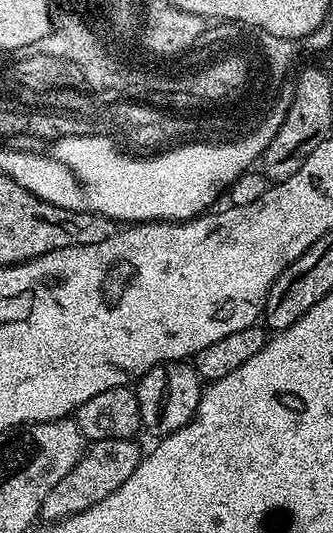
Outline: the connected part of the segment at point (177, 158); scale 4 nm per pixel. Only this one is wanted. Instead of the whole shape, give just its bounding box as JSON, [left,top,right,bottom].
[52,109,286,224]

